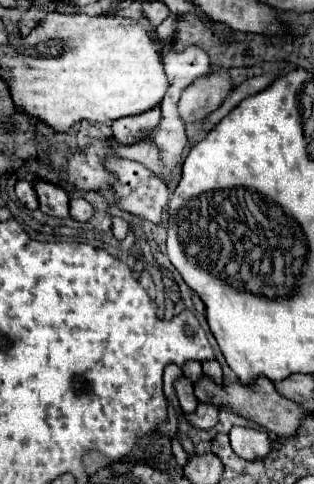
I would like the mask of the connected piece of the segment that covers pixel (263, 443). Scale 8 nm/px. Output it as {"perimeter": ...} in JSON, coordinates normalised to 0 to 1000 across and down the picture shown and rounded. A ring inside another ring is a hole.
{"perimeter":[[[742,880],[729,893],[736,905],[736,926],[755,942],[774,950],[825,950],[850,946],[863,934],[863,905],[850,893],[812,888],[812,884],[774,884],[774,880]]]}

